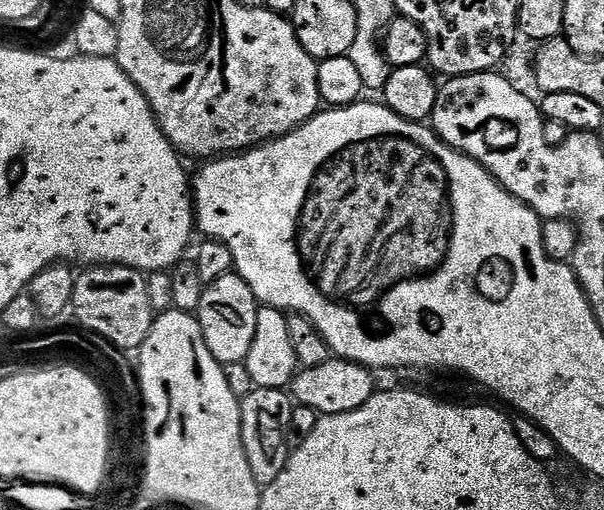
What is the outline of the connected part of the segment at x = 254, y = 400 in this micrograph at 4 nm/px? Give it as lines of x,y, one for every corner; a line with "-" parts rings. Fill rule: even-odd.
254,388
240,403
241,438
245,446
245,454
249,458
253,478
257,478
261,486
273,483
277,474
285,470
287,457
293,451
289,437
295,407
292,393
282,388

